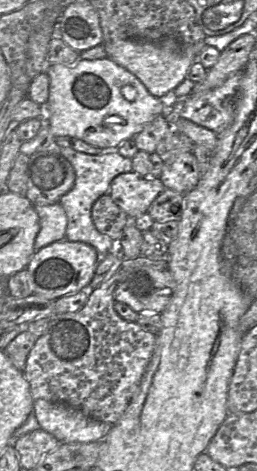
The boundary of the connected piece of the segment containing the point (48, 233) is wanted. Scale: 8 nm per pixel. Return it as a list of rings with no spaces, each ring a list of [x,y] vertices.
[[[61,204],[34,205],[39,216],[40,229],[34,242],[35,252],[41,248],[65,239],[67,215]]]

